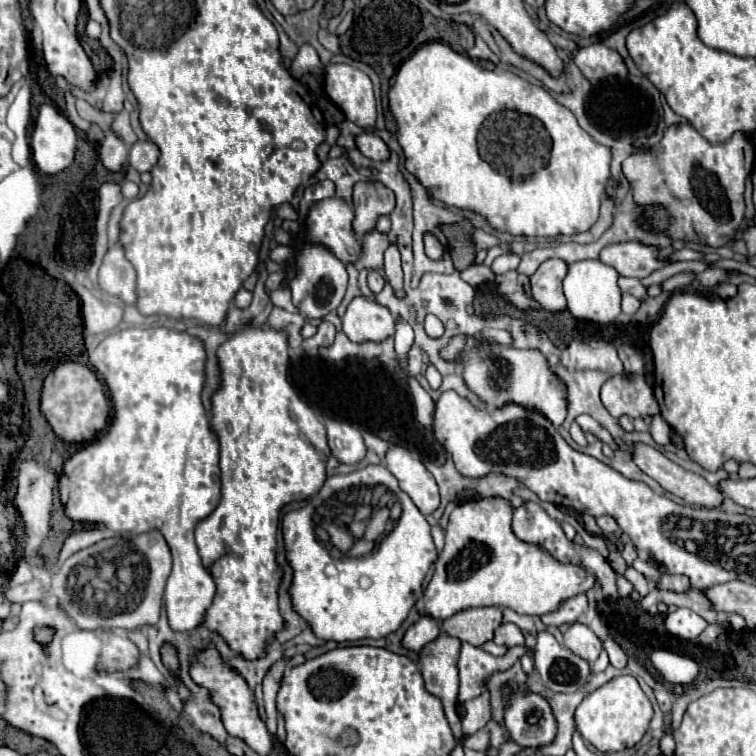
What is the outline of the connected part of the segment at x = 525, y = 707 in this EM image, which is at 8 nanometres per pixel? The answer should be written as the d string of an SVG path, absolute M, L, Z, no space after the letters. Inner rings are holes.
M510 692L504 724L510 738L522 748L542 748L556 738L556 720L550 704L534 692Z

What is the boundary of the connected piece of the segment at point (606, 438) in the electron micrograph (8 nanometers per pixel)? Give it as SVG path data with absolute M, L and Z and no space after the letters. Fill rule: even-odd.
M582 414L582 416L578 416L578 418L576 418L576 422L580 424L580 428L582 428L582 432L584 432L584 434L592 434L594 438L598 438L598 440L606 442L608 446L612 446L612 448L620 448L620 446L616 446L616 444L614 444L614 440L612 440L612 436L608 434L608 430L606 430L606 428L602 428L602 426L592 418L592 416Z

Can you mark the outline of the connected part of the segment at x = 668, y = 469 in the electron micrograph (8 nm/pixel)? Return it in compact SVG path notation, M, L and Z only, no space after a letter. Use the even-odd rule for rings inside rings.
M634 444L630 450L630 456L644 474L654 478L664 490L682 498L690 506L716 508L724 500L722 492L716 486L708 484L702 476L674 464L652 446Z

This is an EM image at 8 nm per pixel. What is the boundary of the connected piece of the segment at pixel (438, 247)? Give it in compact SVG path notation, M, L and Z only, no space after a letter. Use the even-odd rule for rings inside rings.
M426 234L426 254L430 256L430 258L434 258L434 260L438 260L438 258L442 258L442 254L444 254L444 248L442 248L442 244L434 238L434 236L430 236L430 234Z

